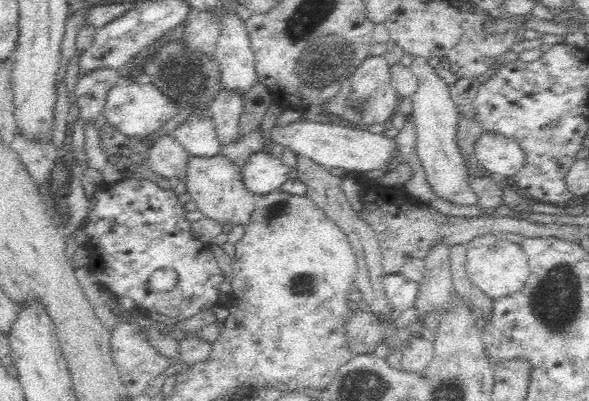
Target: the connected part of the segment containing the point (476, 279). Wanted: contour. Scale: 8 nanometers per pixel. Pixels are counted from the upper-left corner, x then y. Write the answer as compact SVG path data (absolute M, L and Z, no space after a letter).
M491 233L475 237L467 243L464 268L472 285L476 285L492 301L520 291L529 276L529 261L521 245L506 240L502 235Z

